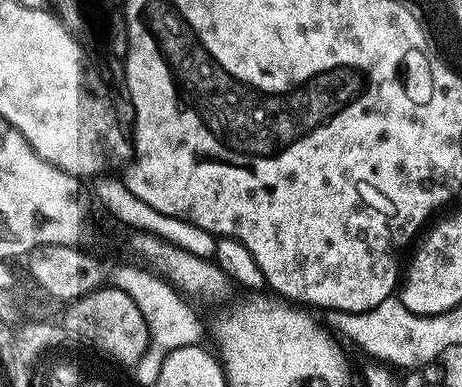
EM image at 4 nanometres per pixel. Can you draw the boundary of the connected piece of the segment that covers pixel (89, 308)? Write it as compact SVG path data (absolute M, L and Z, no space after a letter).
M100 286L81 299L70 301L66 308L67 313L61 318L61 324L72 337L84 336L83 340L88 345L96 344L119 364L138 364L147 349L149 337L145 320L141 318L141 310L137 310L137 302L133 302L129 294L114 286Z

